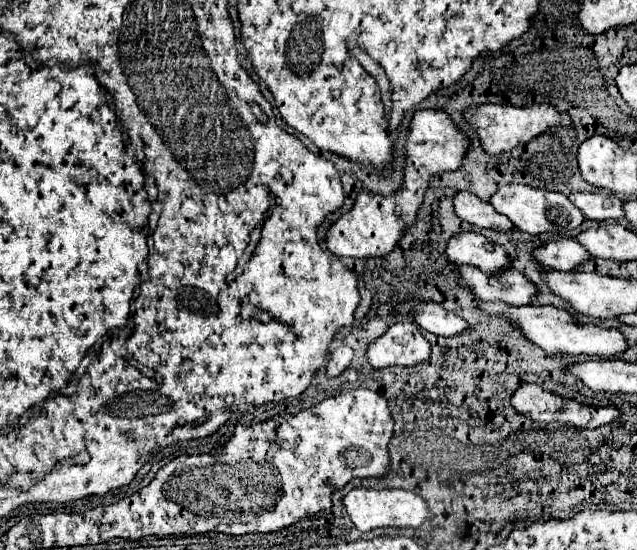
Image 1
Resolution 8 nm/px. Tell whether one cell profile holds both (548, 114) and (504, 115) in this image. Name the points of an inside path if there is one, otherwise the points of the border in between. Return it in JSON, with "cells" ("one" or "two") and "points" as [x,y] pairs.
{"cells":"one","points":[[526,120]]}

